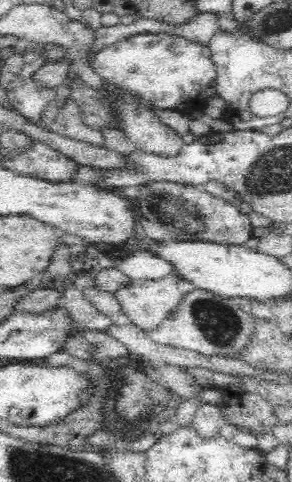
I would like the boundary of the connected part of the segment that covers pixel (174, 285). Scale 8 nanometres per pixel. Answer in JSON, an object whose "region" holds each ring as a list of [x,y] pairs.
{"region":[[[177,272],[158,280],[136,280],[115,292],[115,298],[121,303],[124,313],[131,324],[144,331],[153,331],[159,324],[170,317],[172,311],[185,301],[185,293],[180,287],[181,277]]]}

